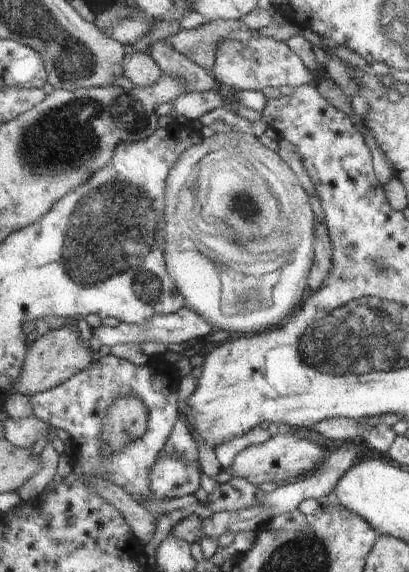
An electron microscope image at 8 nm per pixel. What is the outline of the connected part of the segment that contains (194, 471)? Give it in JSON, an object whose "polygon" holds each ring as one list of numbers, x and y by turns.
{"polygon":[[162,454,150,474,150,488,158,500,188,496,198,490,202,474,199,464,183,462,175,454]]}

